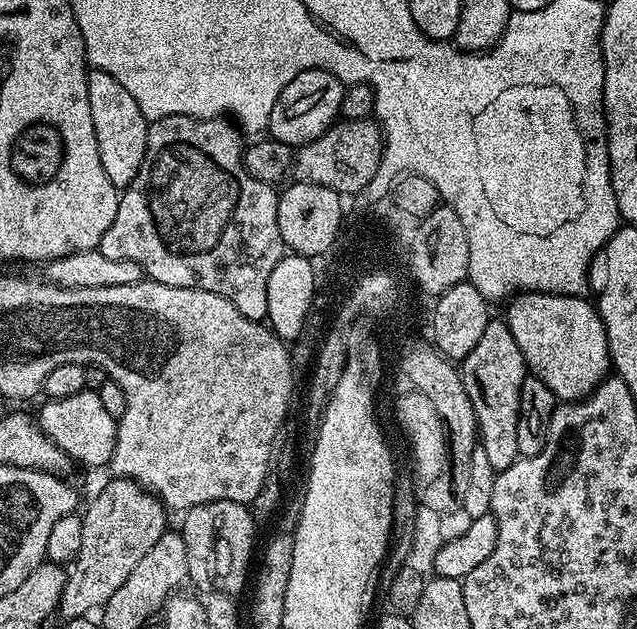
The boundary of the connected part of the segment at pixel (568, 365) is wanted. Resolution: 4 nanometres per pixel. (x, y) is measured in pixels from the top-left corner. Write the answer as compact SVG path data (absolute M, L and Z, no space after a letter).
M520 292L510 297L505 319L513 334L513 342L521 346L530 375L535 376L555 396L556 401L581 400L590 394L608 375L610 356L607 353L606 332L593 304L582 295L558 296L552 292Z

